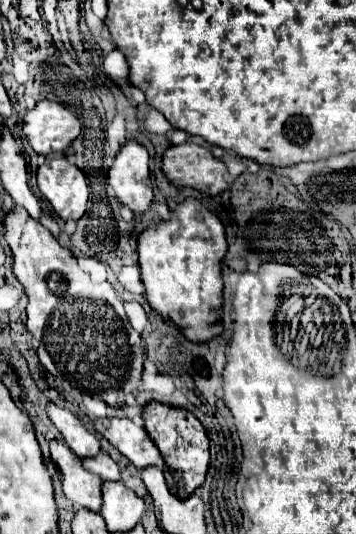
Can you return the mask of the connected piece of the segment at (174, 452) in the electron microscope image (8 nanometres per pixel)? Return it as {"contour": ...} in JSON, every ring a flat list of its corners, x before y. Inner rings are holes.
{"contour":[[156,401,146,405,142,417,144,417,144,427,150,439,156,443,156,447,160,449,164,457,164,463,166,463,164,477,166,477,168,489,180,499,190,497,198,487,204,485,208,465,210,465,210,443,208,443,204,427,186,409,176,409]]}

